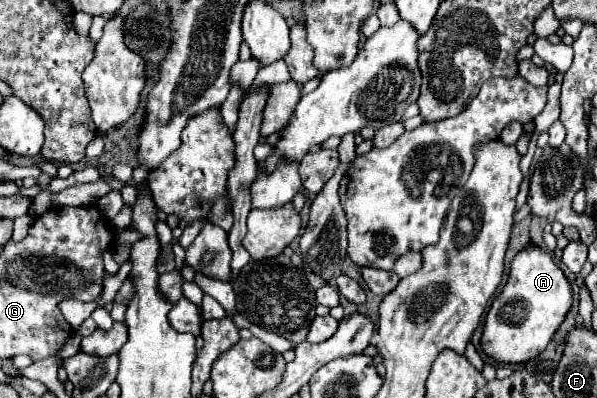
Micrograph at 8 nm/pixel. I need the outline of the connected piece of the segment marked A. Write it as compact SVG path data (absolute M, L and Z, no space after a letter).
M536 245L522 249L510 265L508 281L494 299L482 335L482 349L500 363L524 363L538 357L572 307L572 287L552 255Z

